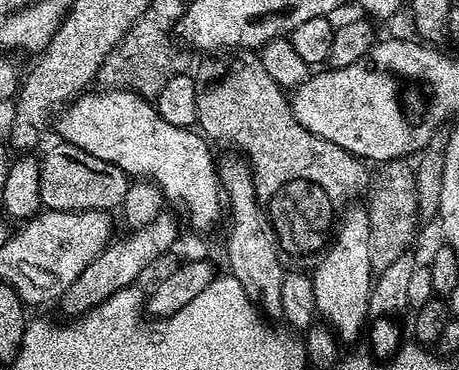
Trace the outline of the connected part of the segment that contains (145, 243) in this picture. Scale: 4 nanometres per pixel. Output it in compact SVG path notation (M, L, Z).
M160 213L148 227L134 228L124 239L116 238L100 255L93 257L85 269L81 269L81 277L65 289L63 296L57 301L57 307L67 314L67 317L81 317L86 311L101 305L113 293L122 287L132 286L135 278L150 265L154 259L159 259L179 239L179 223L168 213Z

